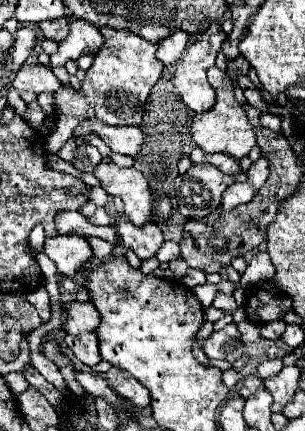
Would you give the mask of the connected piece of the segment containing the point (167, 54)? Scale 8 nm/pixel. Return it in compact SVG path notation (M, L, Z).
M173 31L173 35L161 39L159 49L157 49L157 59L163 61L165 65L175 63L175 59L185 51L187 47L187 39L189 35L185 35L185 31Z

